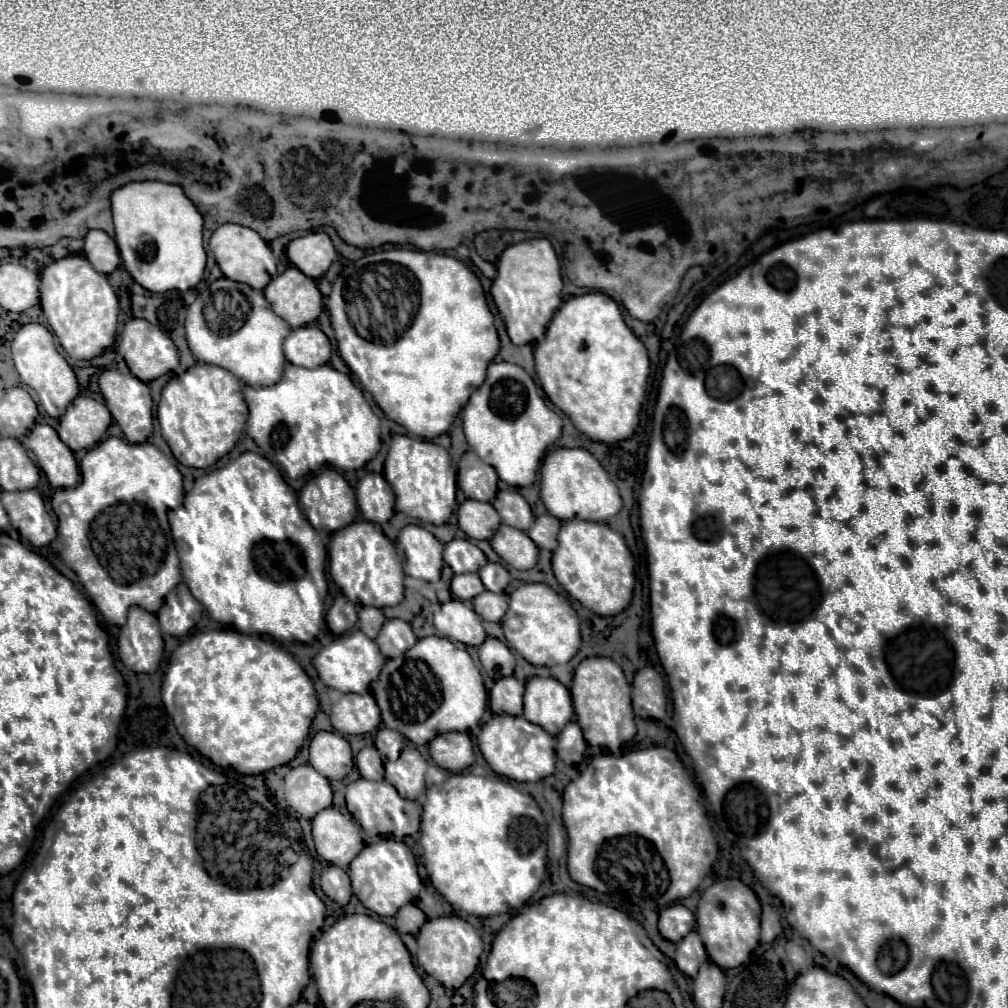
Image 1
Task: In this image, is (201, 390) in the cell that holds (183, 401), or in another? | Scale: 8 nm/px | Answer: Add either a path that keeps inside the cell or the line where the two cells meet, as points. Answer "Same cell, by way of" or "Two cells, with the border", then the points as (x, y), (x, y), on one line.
Same cell, by way of (191, 398)

